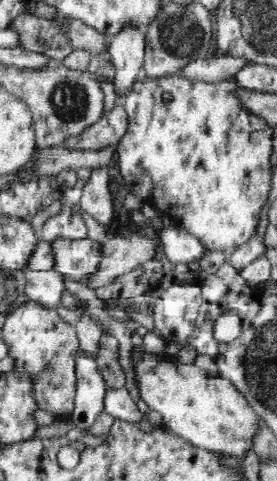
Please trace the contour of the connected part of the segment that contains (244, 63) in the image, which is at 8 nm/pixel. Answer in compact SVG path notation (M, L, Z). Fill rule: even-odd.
M211 55L208 59L190 63L180 75L186 75L191 80L209 81L209 83L220 83L220 81L234 78L241 70L252 64L246 57Z

